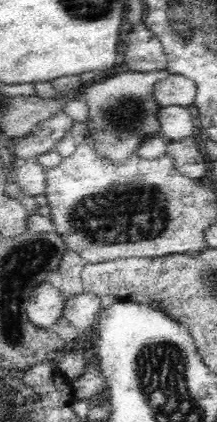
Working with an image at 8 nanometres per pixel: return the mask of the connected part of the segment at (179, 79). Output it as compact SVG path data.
M172 73L154 88L154 97L162 107L188 107L194 103L196 93L197 86L191 78Z

